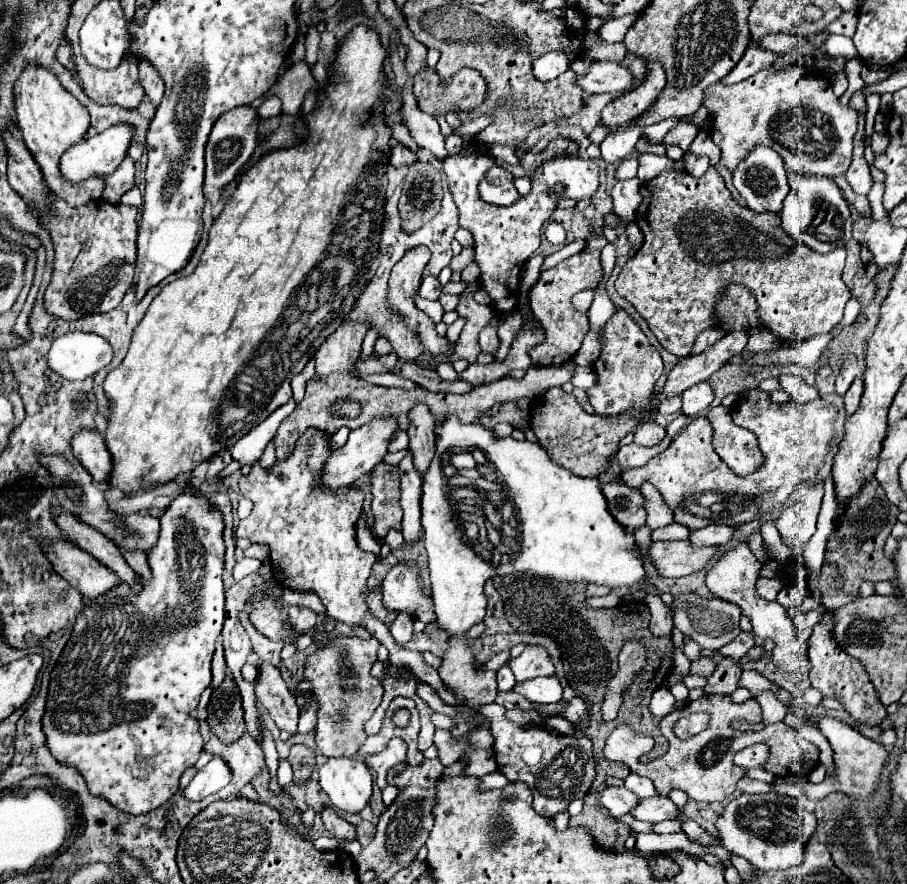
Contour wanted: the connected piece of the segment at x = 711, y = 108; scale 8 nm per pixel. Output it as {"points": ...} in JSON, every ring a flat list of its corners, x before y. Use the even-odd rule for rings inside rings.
{"points":[[771,64,739,84,711,84,705,88,703,106,709,112,711,138,721,148,721,164,729,170,737,168,741,156,753,144,773,148,783,158,787,170,835,178,849,168,857,112,839,104,825,74,811,74,801,64,791,64,781,70],[809,134,823,136,813,138]]}

